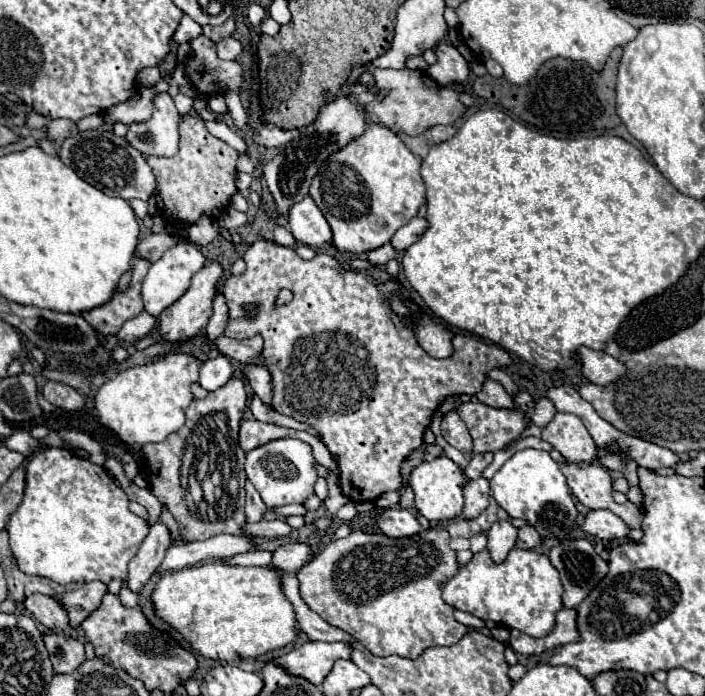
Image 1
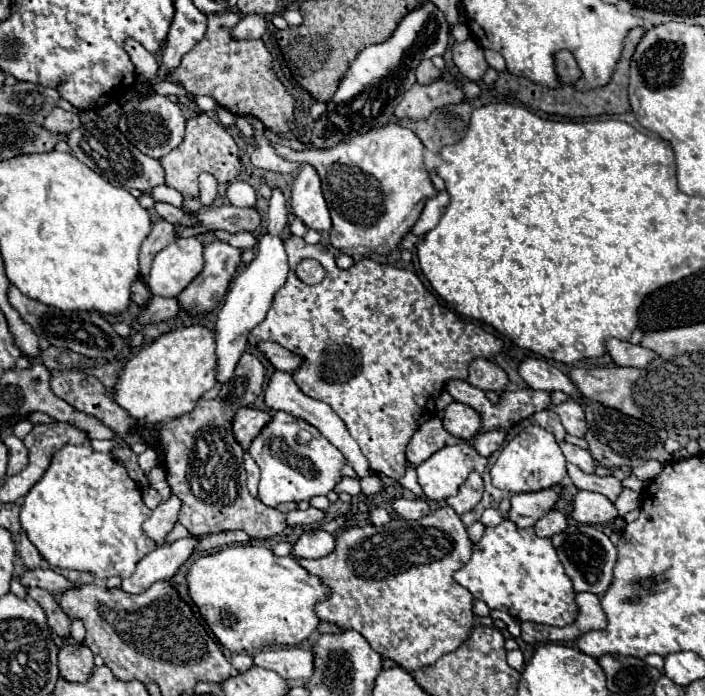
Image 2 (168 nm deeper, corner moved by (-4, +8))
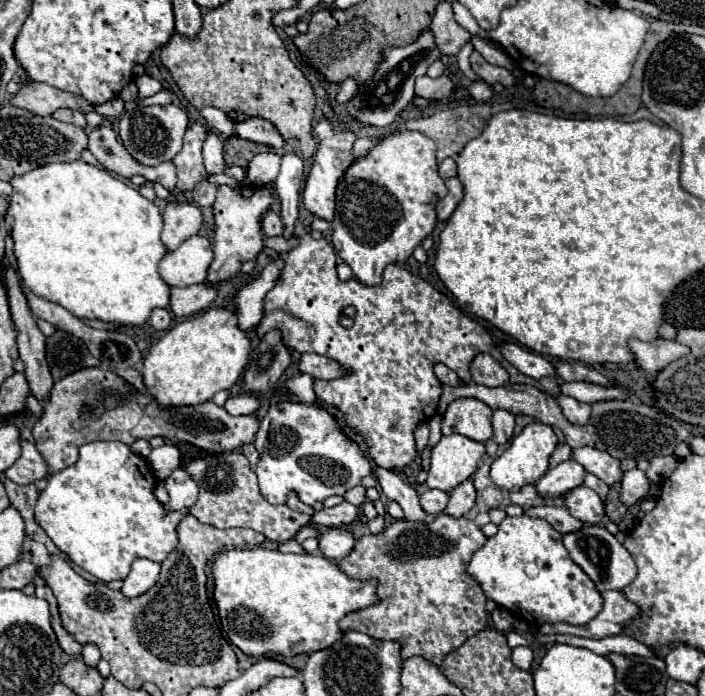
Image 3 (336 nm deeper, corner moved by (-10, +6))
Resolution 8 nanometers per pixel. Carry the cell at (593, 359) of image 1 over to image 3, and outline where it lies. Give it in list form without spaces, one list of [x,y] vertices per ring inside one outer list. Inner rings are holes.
[[[654,339],[654,341],[628,341],[628,347],[634,355],[634,361],[644,369],[658,373],[678,357],[688,353],[686,345],[680,345],[678,341],[664,341],[664,339]]]

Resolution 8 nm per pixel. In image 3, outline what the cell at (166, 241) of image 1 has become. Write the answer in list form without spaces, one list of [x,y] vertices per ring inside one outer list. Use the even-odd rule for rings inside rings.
[[[266,211],[264,217],[262,217],[262,233],[266,237],[272,237],[272,235],[280,235],[282,229],[284,229],[284,225],[282,225],[280,217],[272,211]]]

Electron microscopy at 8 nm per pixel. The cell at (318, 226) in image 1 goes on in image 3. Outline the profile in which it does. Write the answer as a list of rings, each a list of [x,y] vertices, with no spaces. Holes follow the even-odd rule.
[[[322,119],[316,127],[314,127],[314,135],[320,139],[318,143],[318,151],[316,151],[316,157],[314,157],[314,163],[312,163],[312,169],[310,169],[310,175],[306,179],[306,185],[304,185],[304,193],[302,193],[302,201],[304,201],[304,207],[320,217],[320,219],[326,219],[326,221],[332,221],[334,217],[334,191],[336,191],[336,185],[340,181],[340,177],[344,175],[344,169],[354,161],[354,155],[352,155],[352,143],[354,143],[354,135],[348,133],[348,131],[340,131],[336,133],[332,123]]]

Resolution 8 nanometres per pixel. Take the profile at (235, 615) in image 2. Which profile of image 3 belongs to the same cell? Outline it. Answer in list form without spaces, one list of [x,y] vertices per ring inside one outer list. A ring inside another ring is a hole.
[[[264,547],[254,549],[230,549],[222,551],[212,563],[214,577],[214,601],[220,613],[222,629],[228,639],[246,655],[264,657],[272,653],[280,655],[300,655],[312,653],[318,649],[330,647],[336,639],[342,637],[338,629],[338,621],[356,609],[374,605],[376,597],[376,581],[354,581],[338,571],[332,559],[322,555],[292,555],[270,551]]]

